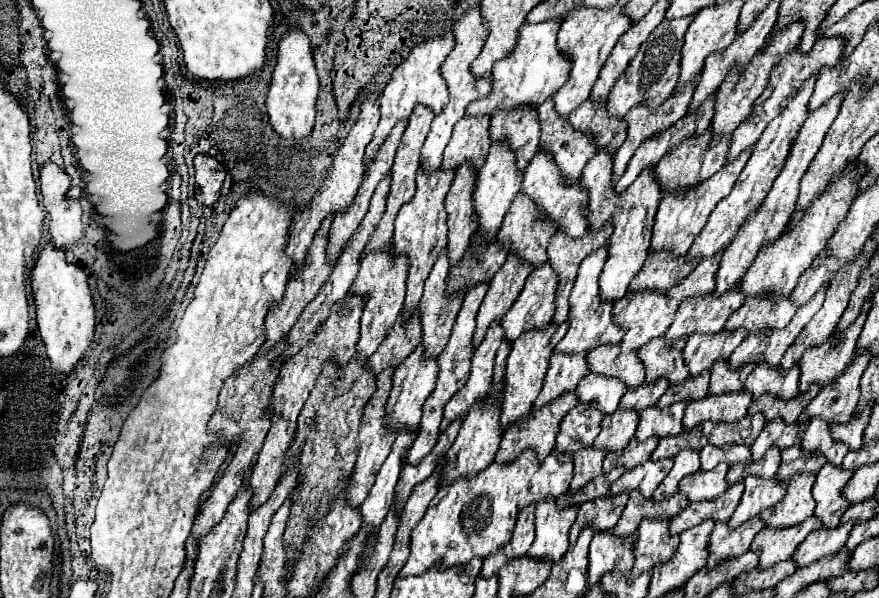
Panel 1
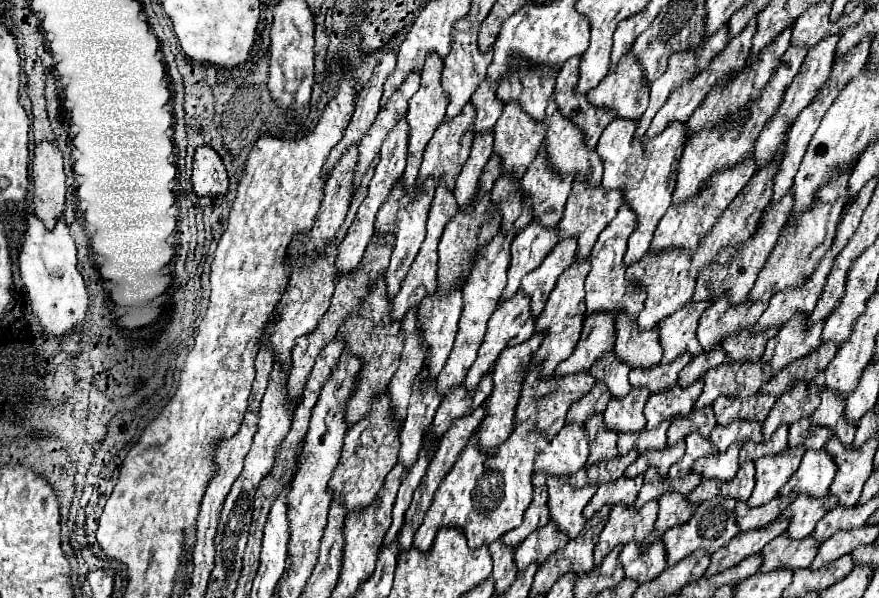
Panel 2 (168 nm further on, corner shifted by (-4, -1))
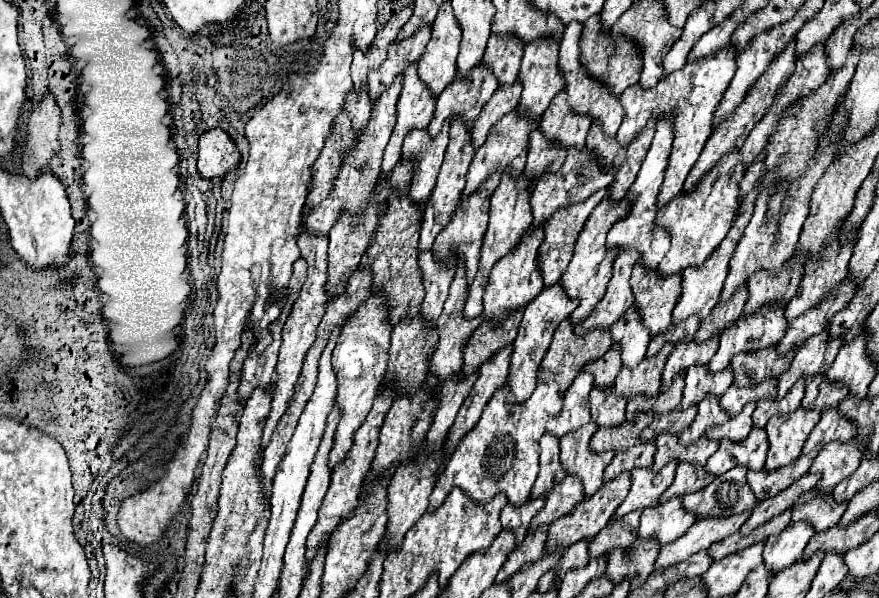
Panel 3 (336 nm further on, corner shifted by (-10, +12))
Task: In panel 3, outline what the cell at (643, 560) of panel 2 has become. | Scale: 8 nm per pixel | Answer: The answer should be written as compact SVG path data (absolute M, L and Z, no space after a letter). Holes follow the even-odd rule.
M670 498L666 502L646 508L642 512L638 536L642 540L656 538L664 546L664 544L680 538L682 532L686 532L690 528L690 524L694 524L694 520L696 520L696 514L688 512L682 506L680 498Z

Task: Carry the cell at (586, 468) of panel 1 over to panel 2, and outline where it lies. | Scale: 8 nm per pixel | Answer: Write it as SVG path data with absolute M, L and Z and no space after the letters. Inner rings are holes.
M594 415L588 419L586 433L590 439L590 457L586 461L586 467L592 467L600 461L610 461L612 457L618 455L618 451L616 451L618 435L604 427L602 415Z

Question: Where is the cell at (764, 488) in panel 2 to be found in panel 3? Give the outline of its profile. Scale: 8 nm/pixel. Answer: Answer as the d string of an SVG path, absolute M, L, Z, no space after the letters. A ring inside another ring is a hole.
M802 406L790 414L774 414L766 424L770 442L766 468L776 470L794 462L800 456L802 444L806 442L808 434L812 432L814 424L818 424L818 420L818 410L806 410Z

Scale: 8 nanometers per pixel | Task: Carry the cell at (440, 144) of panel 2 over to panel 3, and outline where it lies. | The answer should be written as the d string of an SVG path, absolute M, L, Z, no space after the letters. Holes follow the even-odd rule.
M484 62L478 64L478 68L474 68L470 80L462 80L462 76L456 74L454 84L448 84L438 96L434 118L428 126L430 136L434 138L440 132L444 120L454 118L456 114L460 114L466 120L468 128L472 128L476 116L480 114L486 100L490 100L496 88L498 80L494 80L490 68L486 68Z

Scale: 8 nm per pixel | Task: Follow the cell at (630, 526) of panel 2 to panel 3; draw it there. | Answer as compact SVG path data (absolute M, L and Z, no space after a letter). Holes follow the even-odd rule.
M670 460L662 468L662 472L650 472L650 468L634 468L632 474L632 486L626 496L626 500L616 510L614 518L622 518L632 510L644 510L650 506L656 506L660 502L660 494L672 484L674 472L678 462Z

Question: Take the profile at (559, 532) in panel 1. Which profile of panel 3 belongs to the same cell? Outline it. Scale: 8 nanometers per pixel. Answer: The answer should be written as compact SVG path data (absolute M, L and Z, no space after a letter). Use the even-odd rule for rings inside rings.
M594 422L570 436L560 438L560 462L568 474L578 474L584 484L586 496L592 496L602 486L604 468L610 464L616 452L594 452L590 448L590 438L598 430Z

